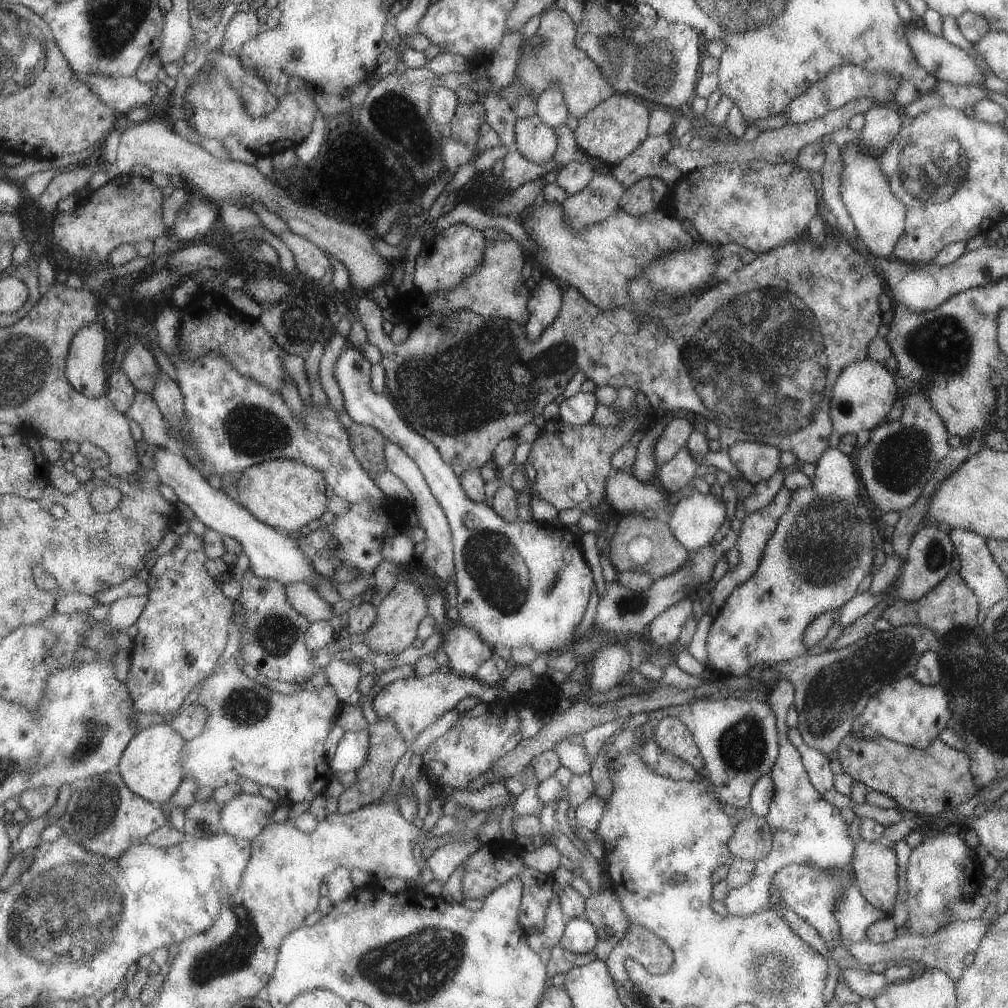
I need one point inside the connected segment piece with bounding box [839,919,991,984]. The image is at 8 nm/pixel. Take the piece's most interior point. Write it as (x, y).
(945, 950)

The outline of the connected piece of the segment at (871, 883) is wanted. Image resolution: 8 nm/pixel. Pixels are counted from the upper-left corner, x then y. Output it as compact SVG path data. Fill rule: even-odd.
M860 841L853 850L851 867L855 878L854 884L858 887L861 895L874 908L879 908L886 916L892 916L896 893L898 892L897 876L898 865L896 863L896 853L878 841Z

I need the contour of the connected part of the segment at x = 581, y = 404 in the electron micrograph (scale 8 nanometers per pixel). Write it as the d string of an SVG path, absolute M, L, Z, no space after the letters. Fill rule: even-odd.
M578 390L576 394L566 396L566 399L559 404L560 412L557 418L570 426L590 423L599 405L595 391L581 392Z

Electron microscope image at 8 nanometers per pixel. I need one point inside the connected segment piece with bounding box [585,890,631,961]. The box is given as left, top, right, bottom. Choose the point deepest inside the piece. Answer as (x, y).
(611, 922)

